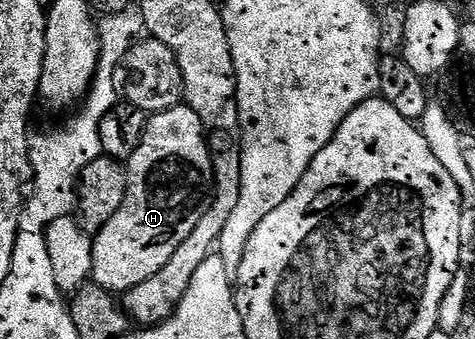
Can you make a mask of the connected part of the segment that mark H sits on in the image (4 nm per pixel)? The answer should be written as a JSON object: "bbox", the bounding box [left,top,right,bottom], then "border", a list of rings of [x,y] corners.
{"bbox":[90,105,211,293],"border":[[[186,105],[154,112],[146,120],[135,152],[125,160],[126,191],[121,207],[94,236],[90,282],[122,293],[158,273],[178,247],[185,245],[185,237],[197,229],[207,210],[210,174],[211,154],[201,117]]]}

